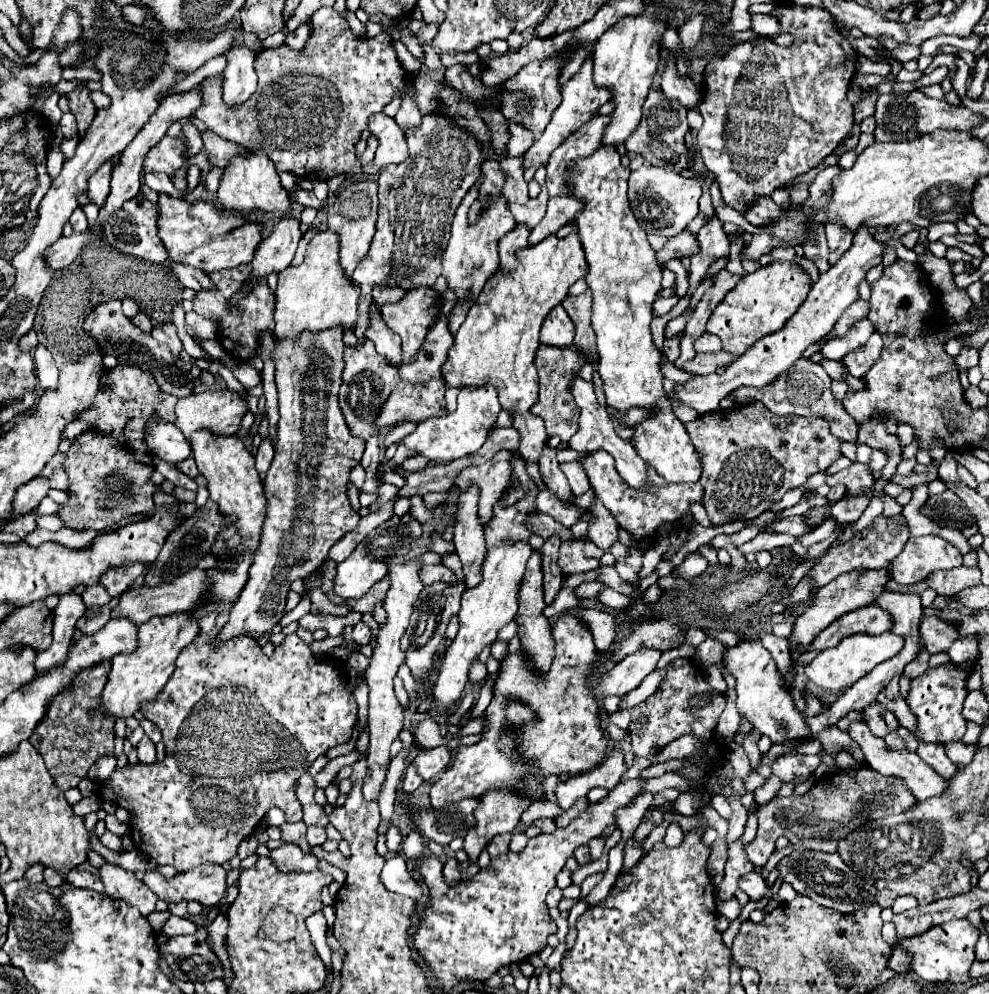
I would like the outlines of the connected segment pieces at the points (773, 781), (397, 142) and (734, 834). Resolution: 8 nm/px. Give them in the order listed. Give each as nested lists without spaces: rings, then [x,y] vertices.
[[[771,774],[766,783],[753,792],[754,800],[759,806],[765,805],[777,795],[782,784],[783,782],[778,777]]]
[[[376,113],[368,119],[368,131],[378,139],[378,149],[370,165],[362,166],[362,172],[369,176],[378,176],[380,170],[388,165],[398,165],[406,160],[408,145],[404,131],[392,117]]]
[[[732,801],[730,807],[732,807],[734,813],[730,817],[730,831],[726,835],[726,845],[740,841],[742,835],[744,835],[744,825],[746,825],[746,809],[738,801]]]

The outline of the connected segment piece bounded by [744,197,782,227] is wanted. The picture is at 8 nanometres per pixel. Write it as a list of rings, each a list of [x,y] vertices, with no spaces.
[[[762,197],[756,205],[752,205],[752,211],[744,217],[748,223],[762,227],[762,223],[770,223],[770,219],[778,219],[778,211],[782,211],[780,205],[776,205],[770,197]]]

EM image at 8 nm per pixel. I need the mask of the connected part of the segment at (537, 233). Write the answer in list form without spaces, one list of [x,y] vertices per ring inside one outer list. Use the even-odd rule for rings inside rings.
[[[554,197],[554,199],[548,199],[546,217],[542,219],[542,223],[538,223],[538,227],[532,229],[530,245],[540,243],[550,233],[558,233],[558,229],[562,225],[570,223],[572,219],[576,219],[580,207],[582,205],[578,205],[578,199],[574,199],[574,197]]]

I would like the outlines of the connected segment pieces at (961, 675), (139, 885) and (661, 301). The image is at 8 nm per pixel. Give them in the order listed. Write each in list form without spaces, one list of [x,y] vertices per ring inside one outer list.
[[[952,663],[938,669],[928,669],[922,677],[914,679],[906,697],[910,711],[918,717],[918,733],[926,743],[948,743],[960,741],[966,731],[966,719],[962,717],[962,703],[966,699],[966,677],[968,667],[956,667]]]
[[[106,863],[100,869],[100,875],[102,875],[102,883],[106,885],[106,893],[110,897],[128,901],[130,905],[138,907],[142,917],[148,917],[154,911],[158,897],[142,881],[138,881],[134,873],[116,867],[112,863]]]
[[[658,297],[656,303],[654,303],[654,313],[656,317],[662,317],[666,313],[670,313],[670,309],[678,303],[678,297],[670,297],[670,299],[664,299],[664,297]]]

